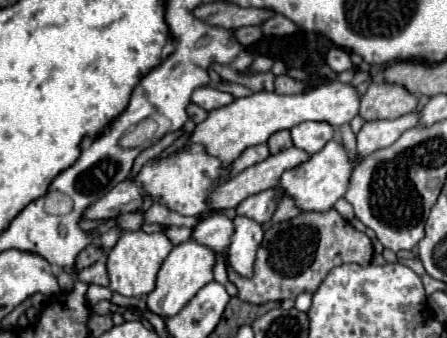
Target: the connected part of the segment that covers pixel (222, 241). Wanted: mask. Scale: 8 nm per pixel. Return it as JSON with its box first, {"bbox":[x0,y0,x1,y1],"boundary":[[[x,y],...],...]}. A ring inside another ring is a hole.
{"bbox":[192,216,232,252],"boundary":[[[210,216],[202,222],[196,224],[192,232],[192,240],[210,248],[212,252],[224,252],[226,246],[230,244],[230,232],[232,232],[232,222],[224,216]]]}

